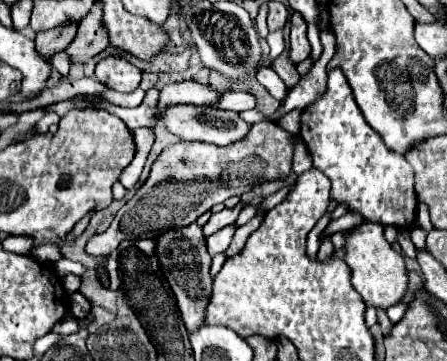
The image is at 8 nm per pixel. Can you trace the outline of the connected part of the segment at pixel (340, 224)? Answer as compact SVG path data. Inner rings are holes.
M345 213L343 217L339 217L339 219L331 221L331 223L325 227L325 231L321 233L321 241L323 241L325 237L331 237L331 235L333 235L333 233L337 233L337 231L347 231L347 229L351 229L351 227L353 227L353 225L357 225L357 223L361 223L361 217L359 217L359 215Z

